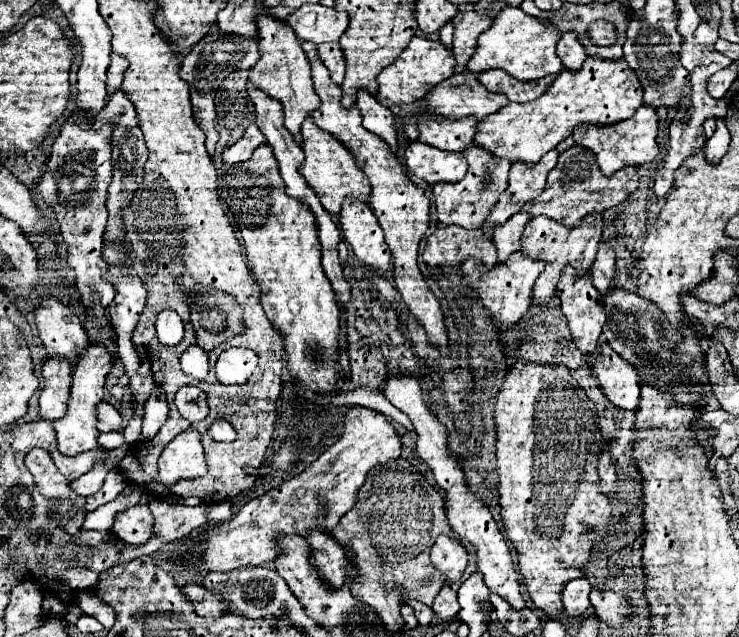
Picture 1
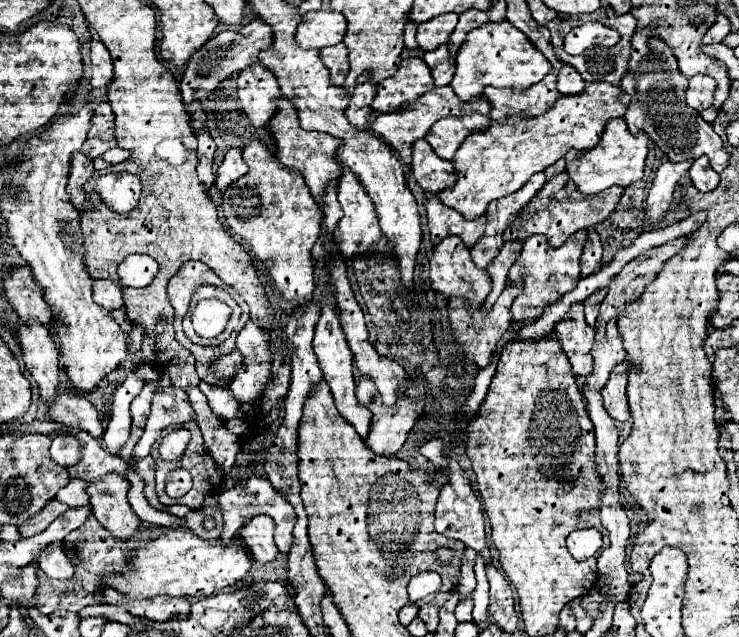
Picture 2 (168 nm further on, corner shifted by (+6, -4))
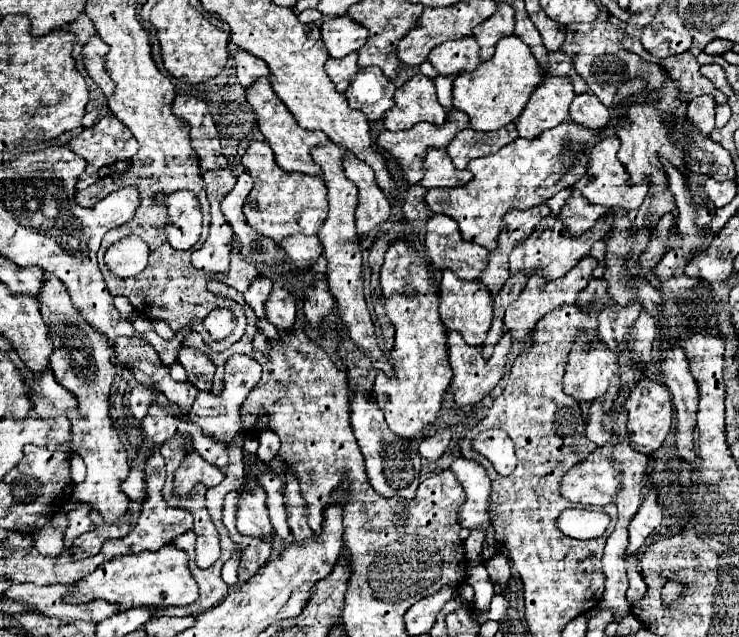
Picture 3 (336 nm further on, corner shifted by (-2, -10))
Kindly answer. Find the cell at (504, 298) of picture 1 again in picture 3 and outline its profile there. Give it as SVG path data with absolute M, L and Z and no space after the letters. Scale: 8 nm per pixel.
M505 330L499 344L495 346L493 354L489 360L483 358L481 354L481 346L473 348L473 346L467 346L459 332L449 332L447 334L447 342L449 342L449 360L451 360L451 366L453 366L453 380L451 380L451 388L453 388L453 394L455 394L455 402L465 406L465 404L475 404L479 402L487 392L491 392L497 382L503 378L505 374L505 364L507 364L507 354L511 350L511 334Z

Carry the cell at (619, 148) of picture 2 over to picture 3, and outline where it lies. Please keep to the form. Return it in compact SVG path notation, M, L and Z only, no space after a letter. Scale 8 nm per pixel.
M609 136L605 140L601 140L599 144L593 146L591 154L589 154L589 172L575 182L575 190L581 192L583 198L587 198L591 204L601 204L601 206L623 206L625 210L635 210L641 206L643 198L647 196L649 190L649 180L645 178L639 184L629 184L629 174L625 170L625 166L621 166L621 160L617 158L617 150L619 150L619 140L615 136Z

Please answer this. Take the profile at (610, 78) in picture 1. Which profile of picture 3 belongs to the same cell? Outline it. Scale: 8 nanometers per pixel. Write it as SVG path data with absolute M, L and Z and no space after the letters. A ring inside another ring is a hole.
M569 118L557 128L541 132L533 140L517 138L509 146L503 146L499 152L469 162L467 170L473 174L473 180L469 184L459 188L433 188L427 192L425 202L435 214L445 214L457 220L461 236L465 240L493 250L497 246L503 214L509 208L525 210L543 204L559 190L573 186L587 174L587 160L593 142L601 142L603 136L613 136L617 132L617 126L621 126L621 118L605 126L605 134L589 134L585 126L577 126L577 122L571 122ZM571 144L577 144L579 150L573 150ZM565 156L571 156L573 162L565 164Z

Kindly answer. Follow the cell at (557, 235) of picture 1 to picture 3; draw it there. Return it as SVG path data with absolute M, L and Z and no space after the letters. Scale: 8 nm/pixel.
M585 256L581 258L565 276L557 278L557 280L545 280L545 276L541 274L541 270L533 270L533 274L529 276L527 280L527 286L525 290L521 292L521 296L507 306L507 312L505 312L505 328L513 334L515 340L527 340L535 328L535 324L549 312L549 310L555 310L557 306L563 306L563 304L573 304L577 300L577 294L589 284L591 280L591 272L595 270L597 266L597 260L593 256Z

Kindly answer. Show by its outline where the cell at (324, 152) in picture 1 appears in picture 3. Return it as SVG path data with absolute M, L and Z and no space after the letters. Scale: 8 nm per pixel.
M257 80L253 86L247 88L247 102L253 106L255 114L257 114L257 124L259 124L259 130L263 132L265 140L269 142L269 146L273 148L275 152L275 160L277 164L287 170L287 172L293 172L293 170L299 170L299 172L307 172L311 176L319 176L321 178L321 166L317 166L317 162L313 162L309 150L313 146L321 146L325 144L329 138L325 138L323 132L311 132L311 130L303 130L293 114L289 114L288 108L283 104L277 94L273 92L271 84L267 80Z

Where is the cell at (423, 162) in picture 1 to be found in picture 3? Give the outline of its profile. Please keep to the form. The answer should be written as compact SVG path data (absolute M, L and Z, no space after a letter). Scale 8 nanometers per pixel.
M431 148L425 156L423 162L423 188L455 188L455 186L465 186L473 174L469 170L457 170L451 164L451 158L443 148Z

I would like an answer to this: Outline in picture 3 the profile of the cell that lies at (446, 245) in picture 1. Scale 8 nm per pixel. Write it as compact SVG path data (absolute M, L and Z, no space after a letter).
M443 270L439 282L439 312L443 324L449 330L457 330L469 346L481 346L491 326L493 298L481 280L473 280L473 282L461 280L457 278L457 274L453 274L453 270Z

